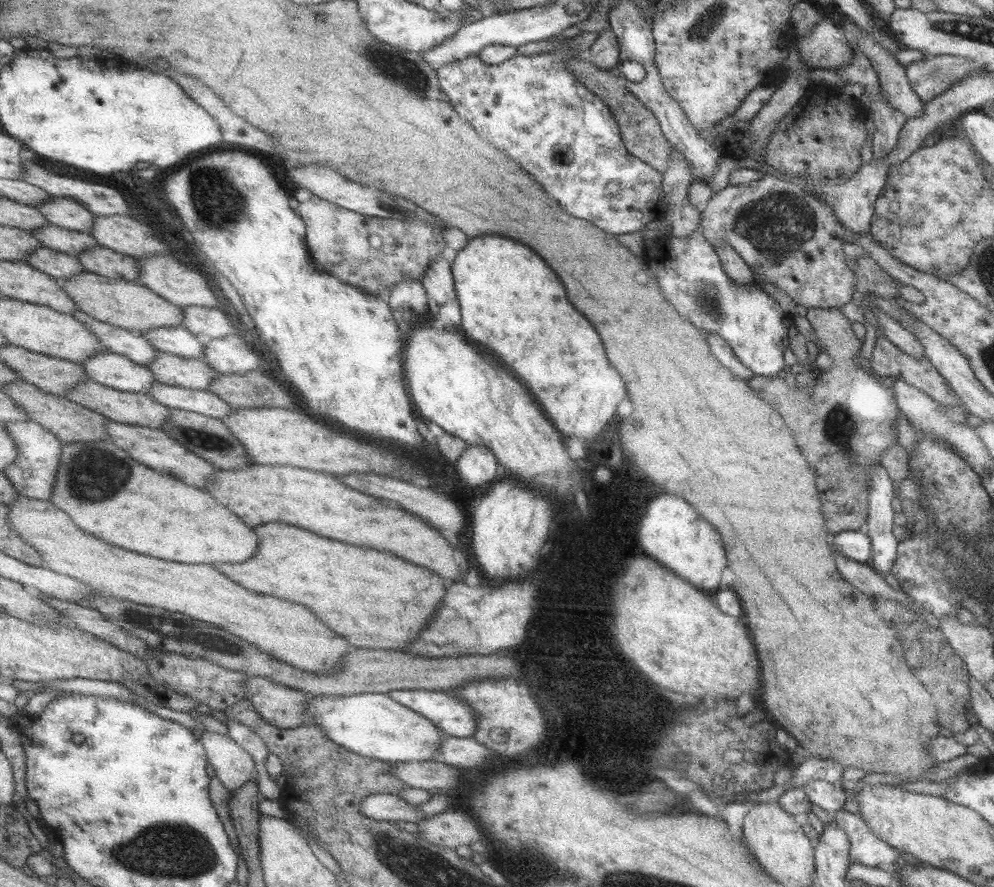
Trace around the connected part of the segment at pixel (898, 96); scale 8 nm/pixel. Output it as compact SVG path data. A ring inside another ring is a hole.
M864 30L859 32L856 43L878 73L881 92L887 102L907 119L920 118L924 114L925 103L913 91L905 73L905 66L902 66L895 56L890 56L872 35Z

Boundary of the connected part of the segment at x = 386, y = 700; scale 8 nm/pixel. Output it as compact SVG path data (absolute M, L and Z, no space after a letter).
M391 694L317 695L309 704L310 723L318 724L336 743L389 763L429 761L440 752L447 732L413 708L398 702Z

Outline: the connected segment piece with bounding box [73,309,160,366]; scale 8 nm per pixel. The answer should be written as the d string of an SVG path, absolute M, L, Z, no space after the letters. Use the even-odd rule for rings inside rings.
M82 309L74 311L73 315L85 322L94 331L94 334L98 335L98 338L107 346L108 351L123 354L146 366L149 366L159 355L160 350L142 332L114 326L97 319Z

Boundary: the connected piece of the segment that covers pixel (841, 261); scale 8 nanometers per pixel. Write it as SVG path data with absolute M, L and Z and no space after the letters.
M764 170L763 178L740 185L725 188L710 197L701 210L699 230L710 244L717 246L721 240L735 248L749 267L762 274L770 284L776 284L782 292L791 296L796 304L810 308L841 308L853 301L857 290L857 276L846 262L843 246L849 241L850 231L839 222L831 206L823 204L820 199L807 194L800 183L785 176L777 178Z

